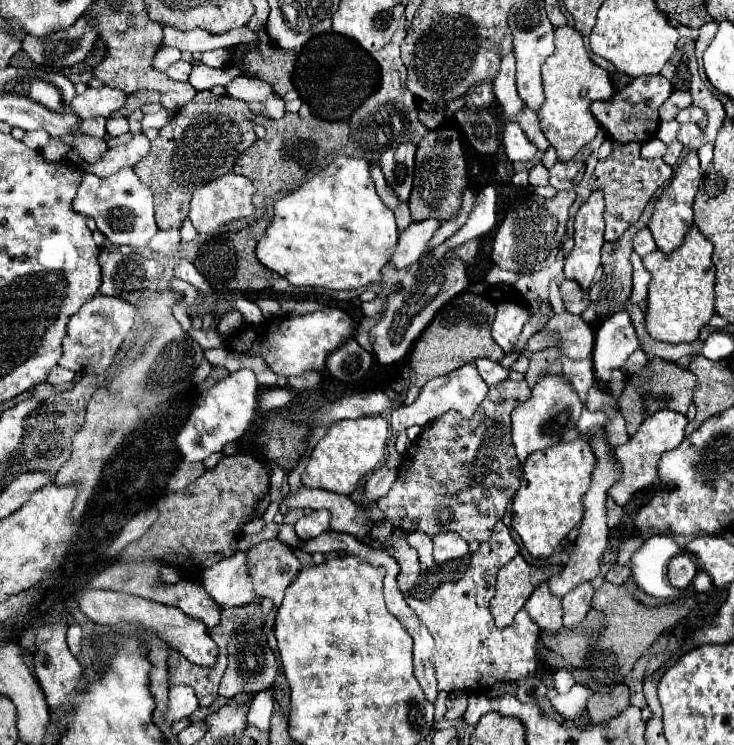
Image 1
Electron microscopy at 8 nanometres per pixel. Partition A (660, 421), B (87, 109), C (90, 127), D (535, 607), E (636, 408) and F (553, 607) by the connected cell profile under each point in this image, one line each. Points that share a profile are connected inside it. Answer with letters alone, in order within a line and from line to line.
A
B
C
D F
E

